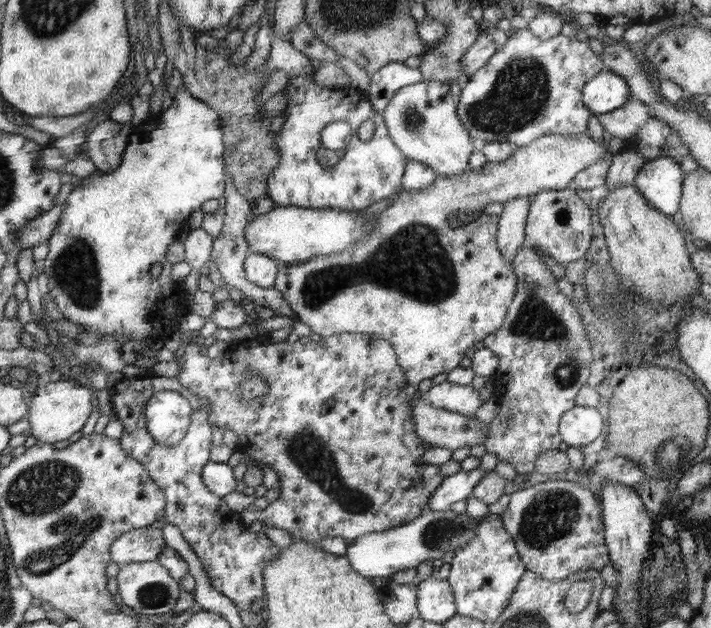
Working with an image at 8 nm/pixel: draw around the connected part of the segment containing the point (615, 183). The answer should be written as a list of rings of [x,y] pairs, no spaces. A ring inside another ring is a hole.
[[[638,145],[624,152],[619,152],[612,157],[612,163],[610,163],[607,173],[608,189],[612,191],[624,185],[635,185],[634,180],[644,164],[646,161],[644,161],[644,157],[640,157]]]

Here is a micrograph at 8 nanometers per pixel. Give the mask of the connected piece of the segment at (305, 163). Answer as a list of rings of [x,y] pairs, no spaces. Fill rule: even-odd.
[[[310,73],[289,76],[286,88],[281,90],[287,98],[282,110],[284,124],[280,132],[276,133],[276,146],[279,146],[283,158],[268,179],[268,196],[271,196],[275,207],[363,211],[403,191],[407,157],[391,140],[386,119],[375,109],[370,97],[356,90],[356,102],[352,102],[350,90],[352,86],[344,90],[318,86]],[[366,120],[374,122],[375,133],[371,140],[362,141],[357,130]],[[333,122],[348,123],[353,133],[345,149],[346,157],[334,167],[325,168],[318,163],[316,155],[321,146],[322,130]]]

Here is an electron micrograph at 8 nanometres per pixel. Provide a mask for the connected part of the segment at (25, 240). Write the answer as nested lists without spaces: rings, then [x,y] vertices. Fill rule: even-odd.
[[[64,202],[56,204],[51,211],[28,222],[26,227],[21,228],[17,236],[19,247],[33,248],[41,242],[46,242],[58,228],[58,219],[60,219],[62,211],[64,211]]]

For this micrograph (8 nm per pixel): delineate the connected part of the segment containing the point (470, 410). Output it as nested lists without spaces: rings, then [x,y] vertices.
[[[447,380],[437,385],[433,384],[425,397],[438,408],[474,417],[476,417],[476,410],[484,402],[479,390],[476,390],[472,384],[464,386]]]

